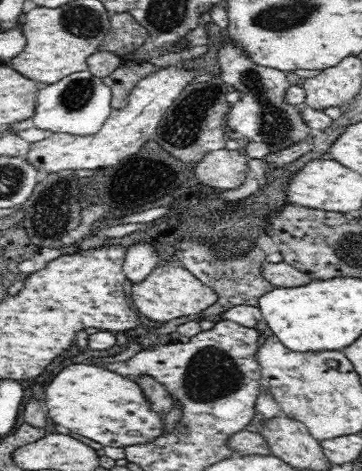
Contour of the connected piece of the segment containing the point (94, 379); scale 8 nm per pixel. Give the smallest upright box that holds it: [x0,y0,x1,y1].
[46,363,161,447]

